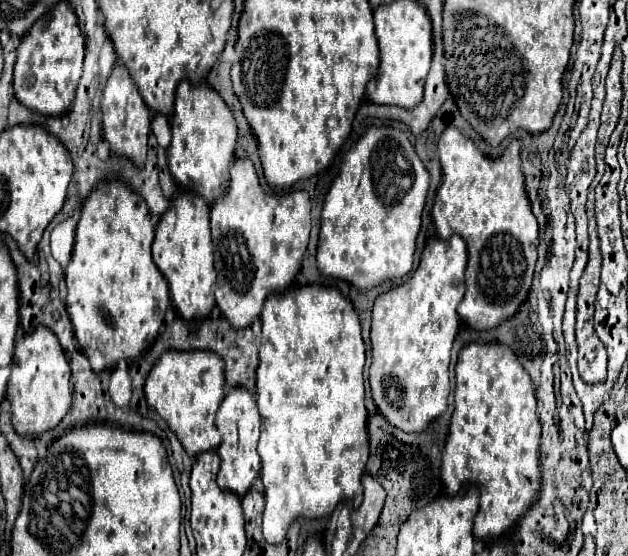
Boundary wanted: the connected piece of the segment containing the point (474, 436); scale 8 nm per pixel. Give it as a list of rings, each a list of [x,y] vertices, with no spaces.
[[[503,343],[465,345],[455,367],[455,411],[443,449],[441,479],[443,488],[449,495],[456,495],[461,483],[477,483],[481,491],[479,513],[473,527],[477,539],[501,537],[517,523],[519,517],[525,515],[525,511],[533,503],[539,491],[539,445],[541,423],[537,417],[535,387],[513,349]]]

